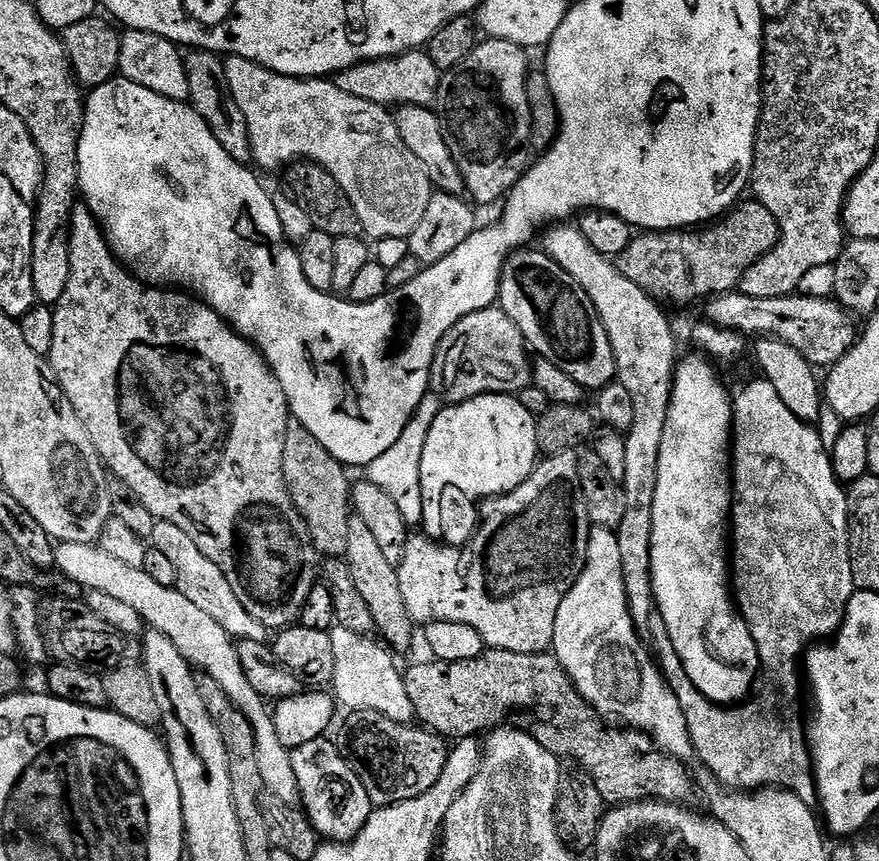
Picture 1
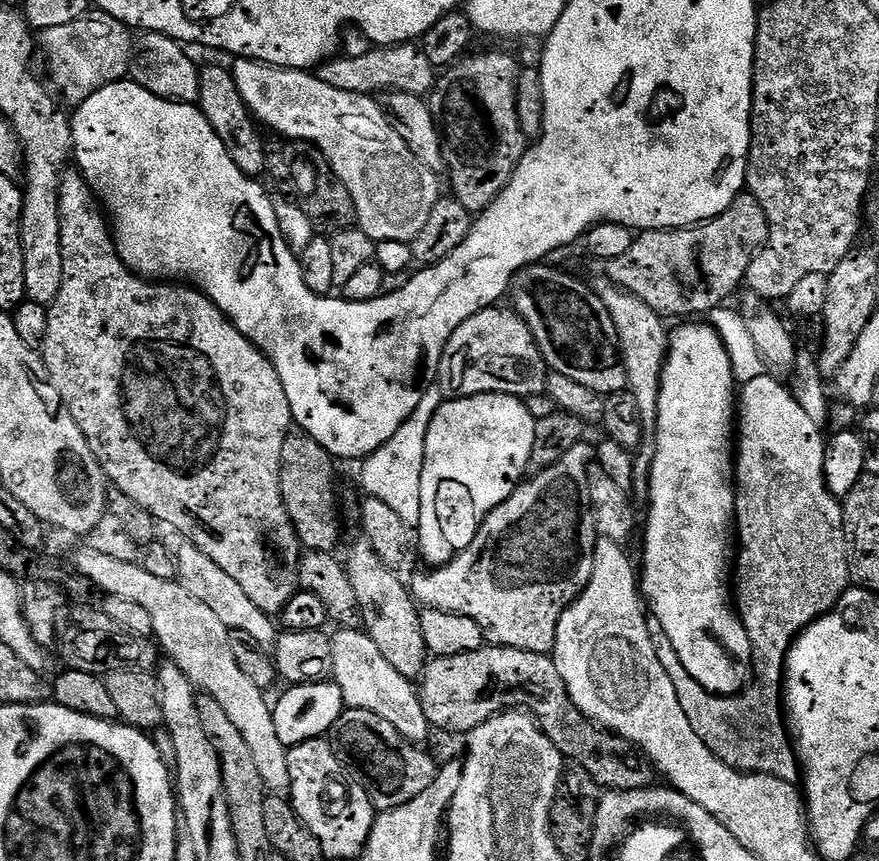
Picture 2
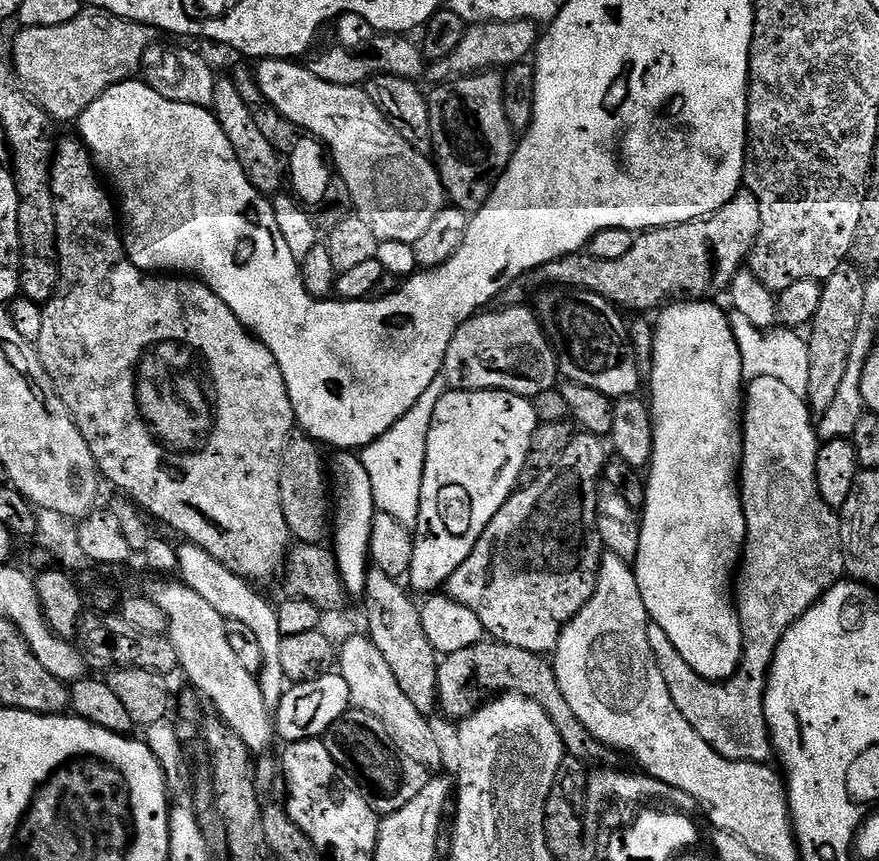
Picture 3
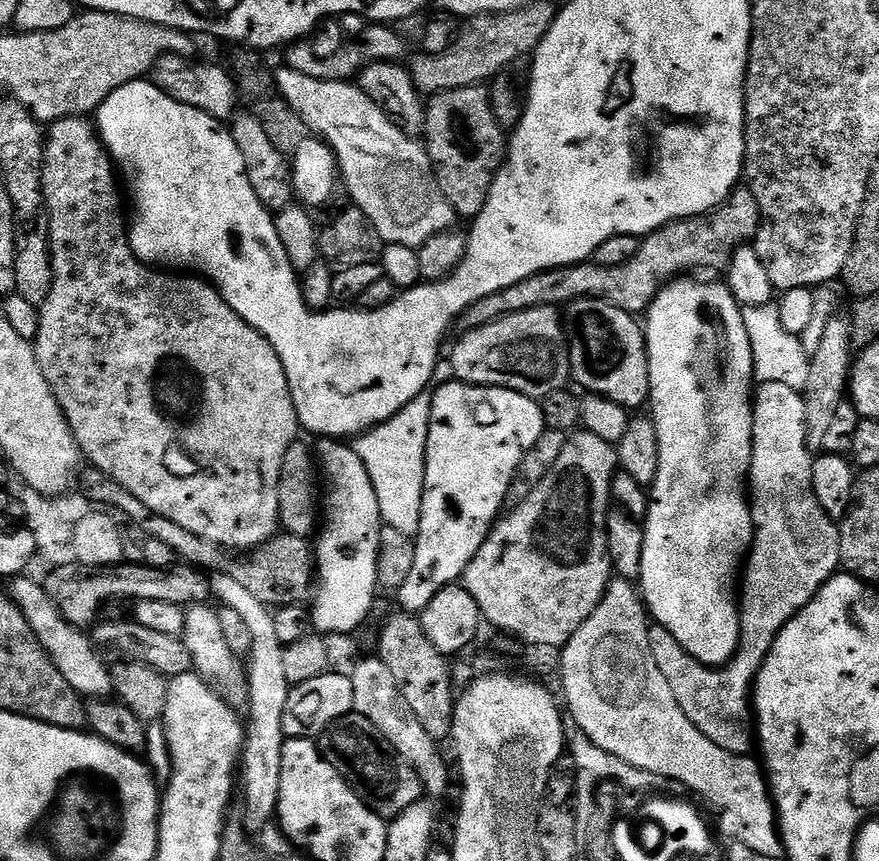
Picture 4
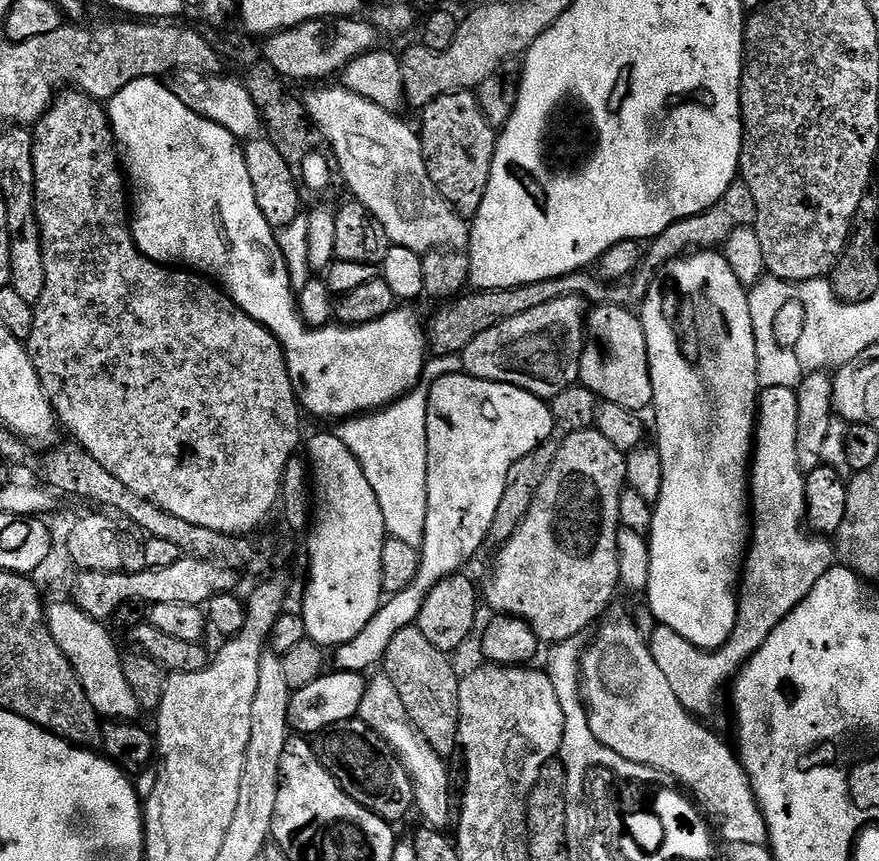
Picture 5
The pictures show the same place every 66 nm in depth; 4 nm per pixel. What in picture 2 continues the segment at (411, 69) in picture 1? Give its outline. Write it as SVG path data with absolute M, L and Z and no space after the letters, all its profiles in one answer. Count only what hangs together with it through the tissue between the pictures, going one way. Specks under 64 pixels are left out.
M419 43L372 46L369 49L369 52L364 52L353 60L344 56L345 54L340 54L331 60L323 61L318 68L320 80L334 86L334 90L346 90L371 97L386 92L405 92L427 97L436 87L438 68L431 64L429 58L426 58Z

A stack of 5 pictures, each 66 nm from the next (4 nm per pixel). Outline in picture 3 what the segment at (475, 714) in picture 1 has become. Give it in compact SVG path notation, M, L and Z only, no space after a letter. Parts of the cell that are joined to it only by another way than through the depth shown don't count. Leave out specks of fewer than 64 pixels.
M485 638L474 646L466 646L466 650L458 650L458 654L450 654L440 660L440 669L436 675L436 699L439 711L445 712L453 722L459 722L465 716L472 715L482 703L480 692L488 694L503 694L517 692L534 702L538 702L550 714L554 726L564 743L567 755L578 758L592 766L604 766L610 756L610 750L605 744L595 740L578 722L574 710L562 698L562 690L558 686L556 669L548 664L539 652L522 650L518 646L499 643L491 638Z

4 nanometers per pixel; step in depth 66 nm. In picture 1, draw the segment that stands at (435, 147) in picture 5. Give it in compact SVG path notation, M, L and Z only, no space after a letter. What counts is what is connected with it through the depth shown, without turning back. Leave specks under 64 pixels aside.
M484 38L462 62L441 75L434 111L444 127L450 154L454 162L458 162L458 170L462 170L464 187L473 205L503 201L530 167L528 155L533 155L534 149L530 104L526 102L526 82L530 71L528 56L529 53L514 42Z

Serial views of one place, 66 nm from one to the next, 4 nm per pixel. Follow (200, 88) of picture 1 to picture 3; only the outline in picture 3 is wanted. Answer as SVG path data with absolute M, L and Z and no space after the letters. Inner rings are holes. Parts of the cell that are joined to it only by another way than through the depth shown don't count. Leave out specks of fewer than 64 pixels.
M217 79L211 111L214 113L216 121L222 126L226 138L230 138L230 146L234 146L236 161L242 166L246 178L259 192L265 194L279 193L286 184L285 161L282 159L281 153L276 152L274 146L258 130L250 106L242 100L241 95L238 94L237 87L231 79ZM282 186L283 188L280 188Z

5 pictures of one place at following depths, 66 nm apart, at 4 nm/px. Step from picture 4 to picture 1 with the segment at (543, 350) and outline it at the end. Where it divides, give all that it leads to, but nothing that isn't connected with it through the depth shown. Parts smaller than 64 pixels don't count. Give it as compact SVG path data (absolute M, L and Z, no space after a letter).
M498 306L478 310L444 335L434 365L438 384L440 380L438 392L448 404L461 404L485 394L518 394L532 384L533 363L524 336L503 310Z

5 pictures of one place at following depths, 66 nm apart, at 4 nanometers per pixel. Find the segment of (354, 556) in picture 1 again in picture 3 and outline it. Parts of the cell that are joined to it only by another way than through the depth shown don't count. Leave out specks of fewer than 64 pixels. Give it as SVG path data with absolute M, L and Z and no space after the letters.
M372 568L369 571L362 597L364 616L368 619L366 635L374 642L374 646L378 646L390 670L394 670L394 678L398 678L398 686L402 686L406 698L410 698L420 712L432 714L438 708L436 675L440 660L434 646L430 646L430 638L426 638L426 630L422 630L420 604L411 600L413 597L409 589L405 585L404 589L402 585L400 580L382 574L382 570Z

